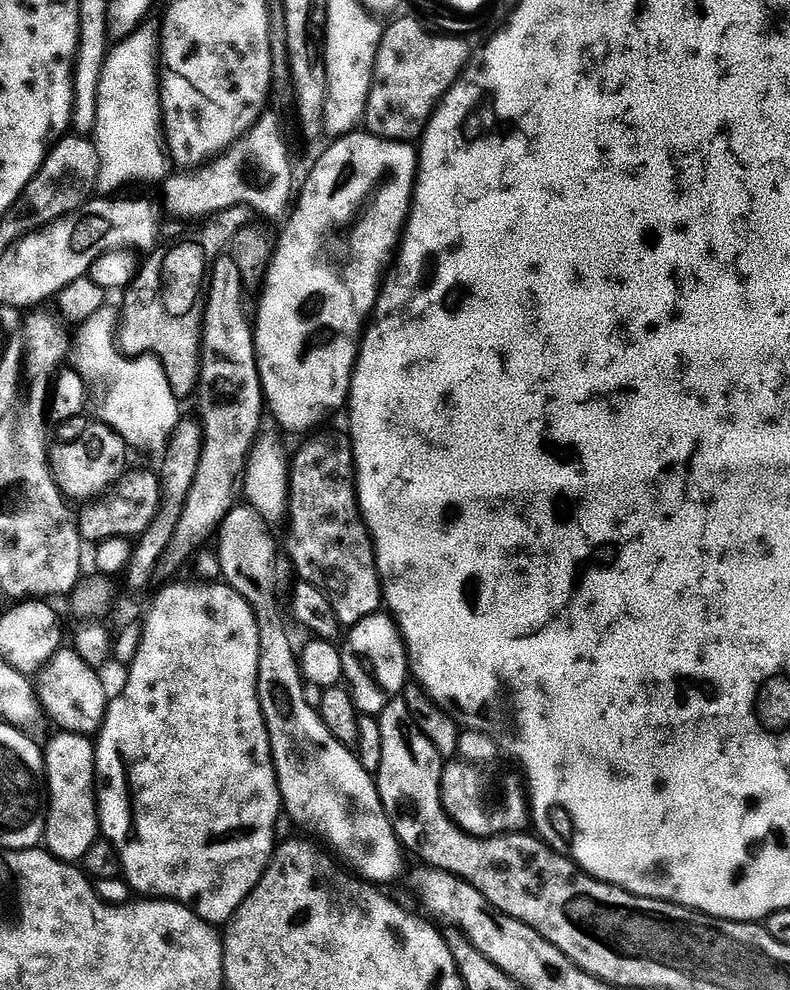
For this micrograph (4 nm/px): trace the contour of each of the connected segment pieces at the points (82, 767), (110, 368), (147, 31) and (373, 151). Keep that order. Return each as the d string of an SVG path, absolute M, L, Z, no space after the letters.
M57 731L44 748L48 775L48 821L43 843L47 851L65 862L83 861L86 850L101 835L100 813L96 810L96 745L77 732Z
M104 305L77 327L77 334L74 334L69 349L69 367L77 371L87 383L96 381L106 384L101 421L110 425L131 449L140 448L156 454L163 453L172 432L182 418L181 403L170 389L166 372L155 356L142 354L138 356L134 368L119 368L122 358L116 352L116 335L122 314L117 307L115 309L112 306Z
M145 23L132 36L119 41L109 51L98 82L96 127L94 143L98 158L104 157L104 146L122 148L124 164L132 164L134 176L128 178L129 186L163 182L170 176L170 160L166 155L166 141L162 135L162 120L154 107L154 96L148 93L148 72L158 68L158 28Z
M357 130L355 132L348 133L347 136L342 136L331 141L332 145L325 150L320 156L320 161L316 164L316 169L312 172L312 177L304 184L304 189L299 189L298 199L295 201L294 207L291 209L290 215L287 217L288 225L285 226L284 232L279 233L278 243L276 246L276 254L272 258L272 263L268 266L268 271L266 277L262 282L262 293L264 292L264 297L260 300L260 313L256 316L256 324L254 323L254 339L256 341L256 368L260 371L260 384L264 388L264 398L266 401L267 411L272 412L272 416L285 428L288 432L304 432L303 434L311 433L313 430L319 429L320 424L324 419L327 418L331 412L336 412L339 408L343 409L347 405L350 399L350 393L352 390L352 372L356 369L356 358L360 354L360 342L366 331L366 325L369 323L370 317L375 313L376 301L380 298L380 290L386 279L386 273L393 267L394 257L397 255L400 241L404 238L404 230L408 227L408 217L412 211L412 197L416 190L416 177L418 175L418 152L411 143L401 142L399 140L383 140L377 136L372 135L371 132L367 130Z

